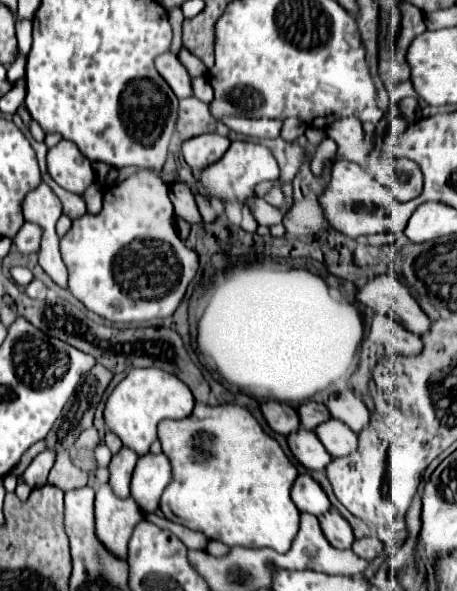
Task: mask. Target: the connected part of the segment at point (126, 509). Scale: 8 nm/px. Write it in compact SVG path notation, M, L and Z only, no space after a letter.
M106 483L96 491L96 535L118 557L126 557L128 541L136 523L144 519L134 497L116 497Z

